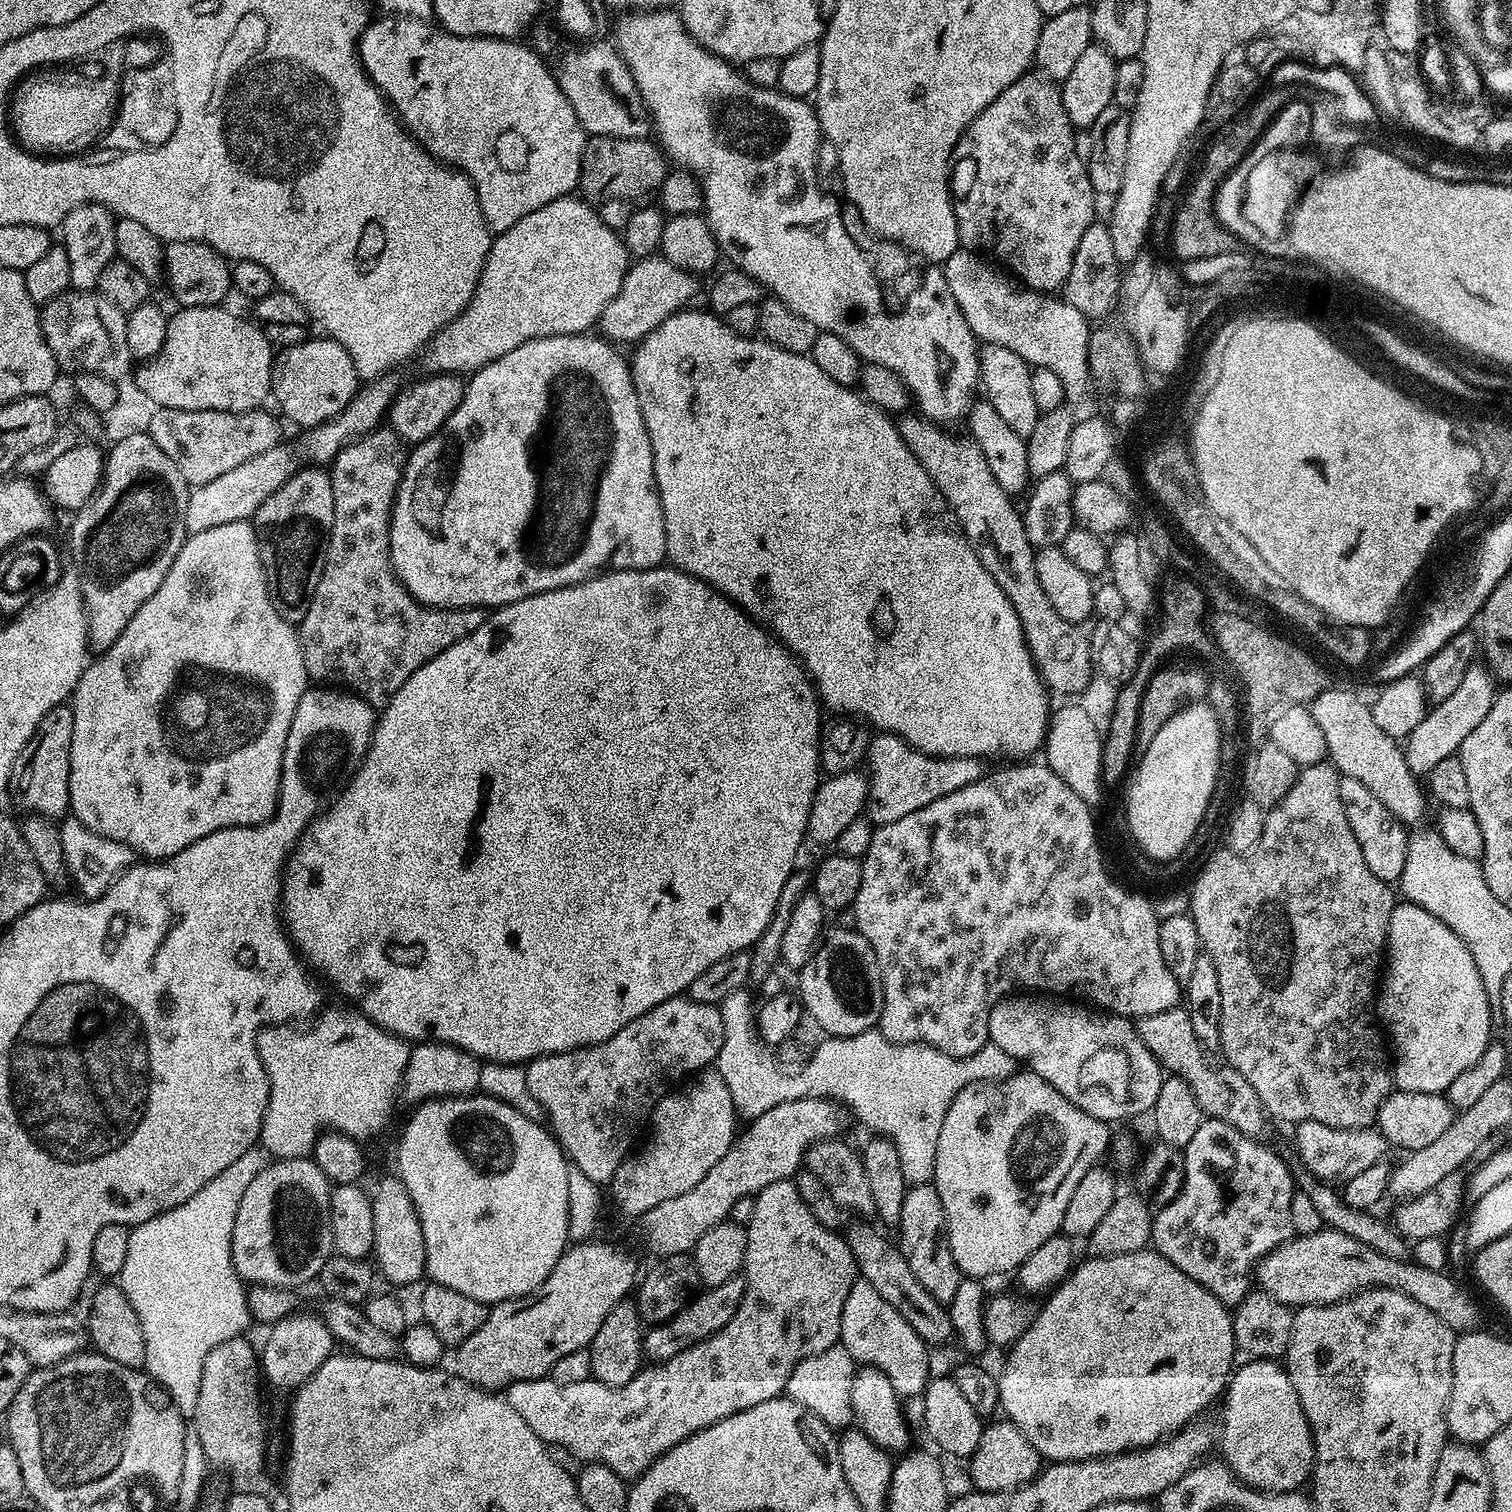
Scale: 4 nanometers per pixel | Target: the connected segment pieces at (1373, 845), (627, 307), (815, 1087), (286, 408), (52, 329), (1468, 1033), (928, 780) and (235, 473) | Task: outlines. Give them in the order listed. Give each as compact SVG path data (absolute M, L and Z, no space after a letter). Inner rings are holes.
M1341 776L1340 789L1342 790L1342 807L1346 809L1346 822L1350 822L1350 830L1354 830L1354 838L1358 838L1358 846L1362 849L1362 858L1366 858L1366 866L1370 866L1370 870L1378 874L1380 880L1395 885L1402 874L1402 866L1406 866L1409 833L1405 825L1396 820L1394 814L1390 814L1390 810L1386 810L1386 806L1382 806L1382 802L1378 802L1378 798L1374 798L1374 794L1370 794L1370 790L1366 790L1362 782L1358 782L1358 778Z
M657 254L648 256L644 260L635 261L629 267L626 278L622 282L622 290L602 310L598 321L601 333L612 342L616 340L632 340L639 342L648 336L666 318L676 315L677 312L687 309L688 304L696 296L700 284L693 273L674 266L669 260Z
M739 988L729 994L721 1004L722 1014L722 1050L716 1055L715 1071L722 1074L726 1082L726 1090L730 1090L730 1098L734 1102L734 1110L741 1121L757 1120L766 1110L774 1110L774 1106L782 1106L782 1102L794 1102L798 1098L819 1096L831 1098L848 1108L869 1128L869 1133L885 1136L894 1142L894 1150L898 1150L898 1159L902 1162L902 1178L909 1186L927 1184L936 1175L936 1155L938 1154L938 1134L942 1134L942 1122L946 1122L946 1110L950 1110L950 1102L962 1090L971 1084L985 1082L1003 1082L1009 1080L1018 1070L1018 1062L1002 1046L986 1043L982 1050L973 1056L951 1056L929 1044L895 1044L890 1042L878 1030L854 1034L853 1036L834 1036L824 1041L812 1052L812 1057L804 1064L804 1076L791 1076L776 1065L763 1040L756 1035L754 1019L754 1000L748 990Z
M309 338L303 340L298 346L290 346L289 348L281 348L275 353L272 362L272 390L271 399L276 399L278 407L284 411L283 419L285 421L293 420L300 427L300 430L316 428L319 424L324 424L328 420L332 420L336 416L342 414L342 410L346 410L346 406L356 397L358 389L361 387L362 381L354 370L354 362L350 358L350 354L338 342L327 338Z
M71 289L43 305L40 325L57 367L63 373L100 373L108 380L120 382L127 375L129 377L134 368L126 337L126 320L127 315L99 291Z
M1397 903L1396 909L1390 914L1386 971L1378 988L1374 1008L1387 1035L1388 1032L1392 1035L1390 1048L1394 1053L1394 1063L1391 1070L1395 1087L1402 1092L1447 1093L1450 1082L1454 1082L1462 1070L1470 1070L1470 1066L1482 1058L1494 1035L1486 986L1482 986L1482 978L1478 974L1478 966L1474 966L1470 950L1462 938L1450 930L1450 926L1417 904Z
M877 731L868 743L866 757L866 775L868 778L867 819L879 826L898 822L898 818L906 818L906 814L914 814L914 810L922 810L922 806L930 806L930 802L938 802L938 798L946 798L946 794L954 794L954 790L962 790L970 782L978 782L985 775L981 761L975 756L928 756L916 748L911 748L901 736L892 732Z
M277 446L266 450L246 462L242 462L242 466L234 466L234 470L230 470L227 474L221 474L219 478L214 478L214 482L195 485L189 491L186 502L186 526L189 533L210 530L210 526L222 526L226 522L251 521L256 515L258 506L262 506L262 502L266 502L266 498L270 498L270 494L277 492L298 470L295 454L284 447Z

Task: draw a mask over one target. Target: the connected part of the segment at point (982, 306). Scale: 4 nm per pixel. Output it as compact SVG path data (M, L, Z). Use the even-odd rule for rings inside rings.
M959 248L944 261L942 267L950 292L958 302L973 336L984 344L1006 346L1031 367L1051 370L1061 378L1062 406L1043 413L1027 439L1028 473L1033 479L1061 471L1070 434L1079 423L1088 421L1096 414L1089 392L1092 380L1088 354L1092 328L1088 317L1061 297L1025 287L977 252ZM958 261L966 264L964 272L954 270Z

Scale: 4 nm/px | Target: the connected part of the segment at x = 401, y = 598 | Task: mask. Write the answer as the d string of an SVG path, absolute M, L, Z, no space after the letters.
M381 426L364 436L351 440L330 461L330 475L334 486L334 526L328 539L328 553L310 610L298 626L300 649L304 665L313 681L339 686L373 706L383 706L430 658L442 654L446 646L454 646L466 634L478 630L486 618L483 608L428 608L420 604L404 589L392 568L392 554L388 550L388 527L392 521L392 506L400 478L408 460L405 441L391 427Z

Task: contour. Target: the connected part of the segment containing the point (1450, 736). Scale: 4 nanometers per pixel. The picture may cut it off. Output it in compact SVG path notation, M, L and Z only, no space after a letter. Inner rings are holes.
M1480 662L1472 664L1470 670L1466 670L1466 678L1462 678L1458 690L1454 690L1450 698L1433 703L1422 722L1418 722L1418 726L1414 726L1412 733L1403 741L1404 757L1410 770L1417 777L1424 778L1430 770L1434 770L1434 766L1438 766L1438 762L1442 762L1442 758L1457 755L1466 737L1482 723L1486 714L1490 714L1497 691L1497 681L1487 667Z

